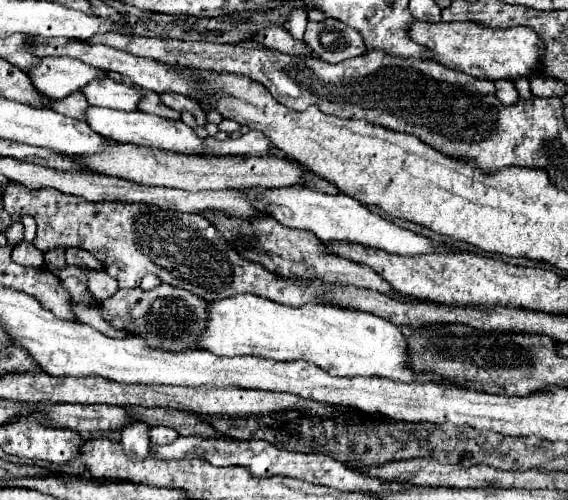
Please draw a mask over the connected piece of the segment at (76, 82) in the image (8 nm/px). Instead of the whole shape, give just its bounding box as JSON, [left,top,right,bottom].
[30,57,106,99]

